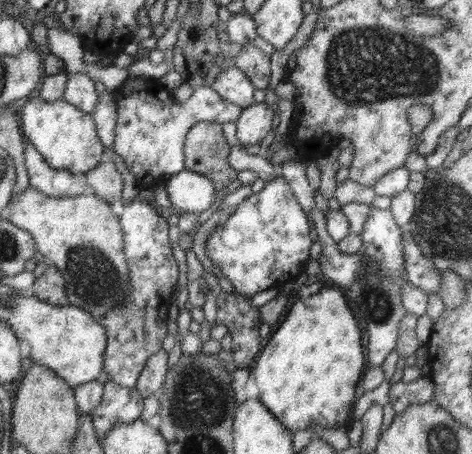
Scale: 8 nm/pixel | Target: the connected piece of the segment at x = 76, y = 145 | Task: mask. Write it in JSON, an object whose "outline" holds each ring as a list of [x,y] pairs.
{"outline":[[[32,97],[22,107],[20,127],[24,139],[34,146],[50,168],[68,170],[82,176],[105,158],[104,146],[97,135],[92,115],[78,110],[64,98],[46,102],[43,98]]]}

